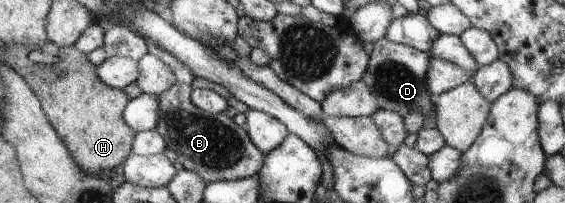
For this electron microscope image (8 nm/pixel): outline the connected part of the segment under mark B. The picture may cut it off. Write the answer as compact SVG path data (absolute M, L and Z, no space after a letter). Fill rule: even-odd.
M152 41L147 43L148 52L160 57L174 73L175 81L174 85L160 93L158 95L158 125L154 127L157 133L164 137L167 148L174 151L178 155L177 161L179 161L184 170L191 170L198 173L204 182L216 182L225 180L238 180L245 179L246 177L257 176L262 161L264 160L264 154L262 154L256 145L252 143L247 132L242 127L239 127L234 123L233 119L223 114L210 114L206 111L201 111L198 107L195 107L191 103L192 81L194 81L194 75L188 67L182 65L174 55L170 55L168 51L162 51L160 47L156 47Z

